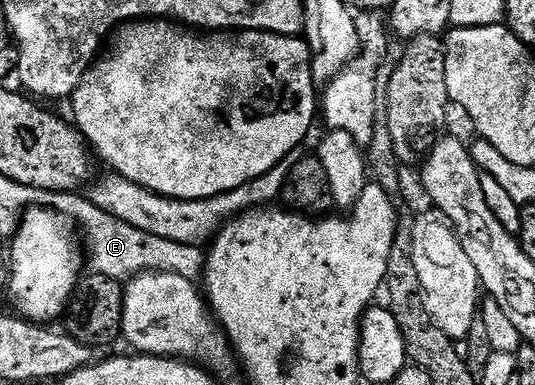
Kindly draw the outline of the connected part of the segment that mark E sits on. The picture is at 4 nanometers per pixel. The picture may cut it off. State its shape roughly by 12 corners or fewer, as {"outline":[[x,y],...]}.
{"outline":[[81,194],[51,204],[87,238],[90,269],[124,281],[173,272],[198,281],[201,246],[107,214]]}

